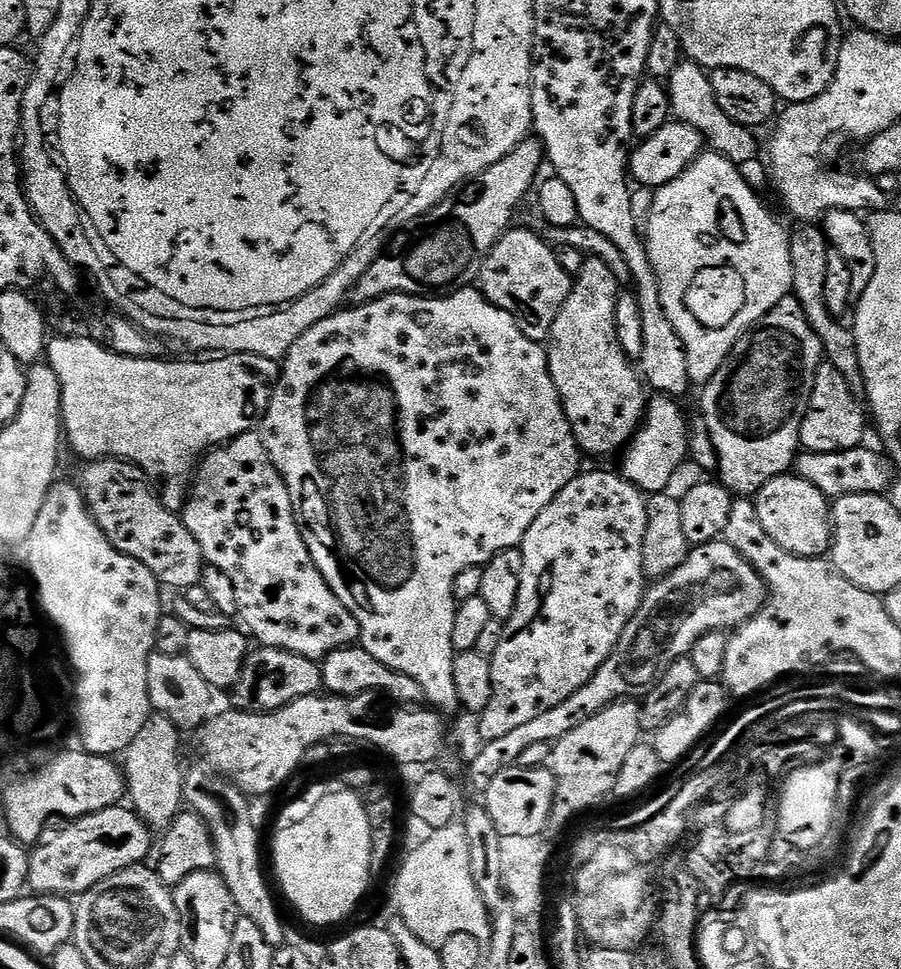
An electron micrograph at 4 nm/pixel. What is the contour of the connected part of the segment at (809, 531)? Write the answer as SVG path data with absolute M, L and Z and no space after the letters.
M795 474L776 476L760 488L754 503L762 530L766 530L782 550L795 556L820 558L831 549L832 509L829 497L824 496L818 486L810 486L810 482Z

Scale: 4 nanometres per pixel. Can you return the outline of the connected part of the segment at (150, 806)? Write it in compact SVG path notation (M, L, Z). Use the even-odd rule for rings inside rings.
M153 714L146 726L134 737L134 742L122 753L122 771L126 781L126 796L130 807L149 828L167 830L176 821L184 802L186 768L180 765L182 729L170 718ZM160 828L160 829L159 829Z

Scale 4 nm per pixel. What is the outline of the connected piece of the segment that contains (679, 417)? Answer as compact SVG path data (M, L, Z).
M655 397L653 403L649 403L645 413L644 423L640 431L629 441L623 451L621 475L624 479L639 488L641 492L656 495L665 492L676 468L680 467L689 457L688 438L690 430L688 422L685 422L683 414L673 399L667 397Z

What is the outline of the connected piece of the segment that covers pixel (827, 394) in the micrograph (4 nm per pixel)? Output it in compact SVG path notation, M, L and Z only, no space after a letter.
M821 363L814 378L810 406L800 427L801 449L806 452L845 452L859 448L865 443L864 431L867 428L870 428L870 420L861 397L852 391L846 378L842 378L832 364Z

